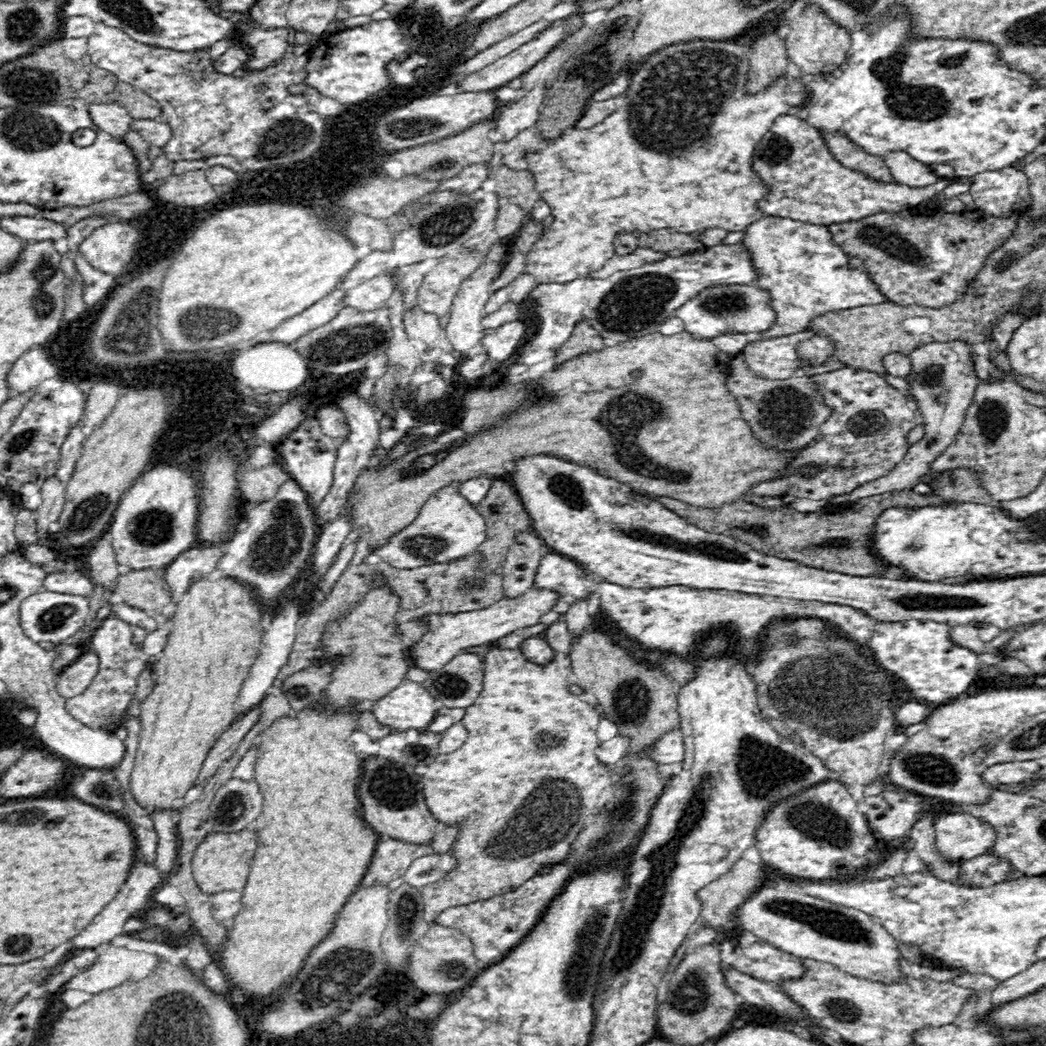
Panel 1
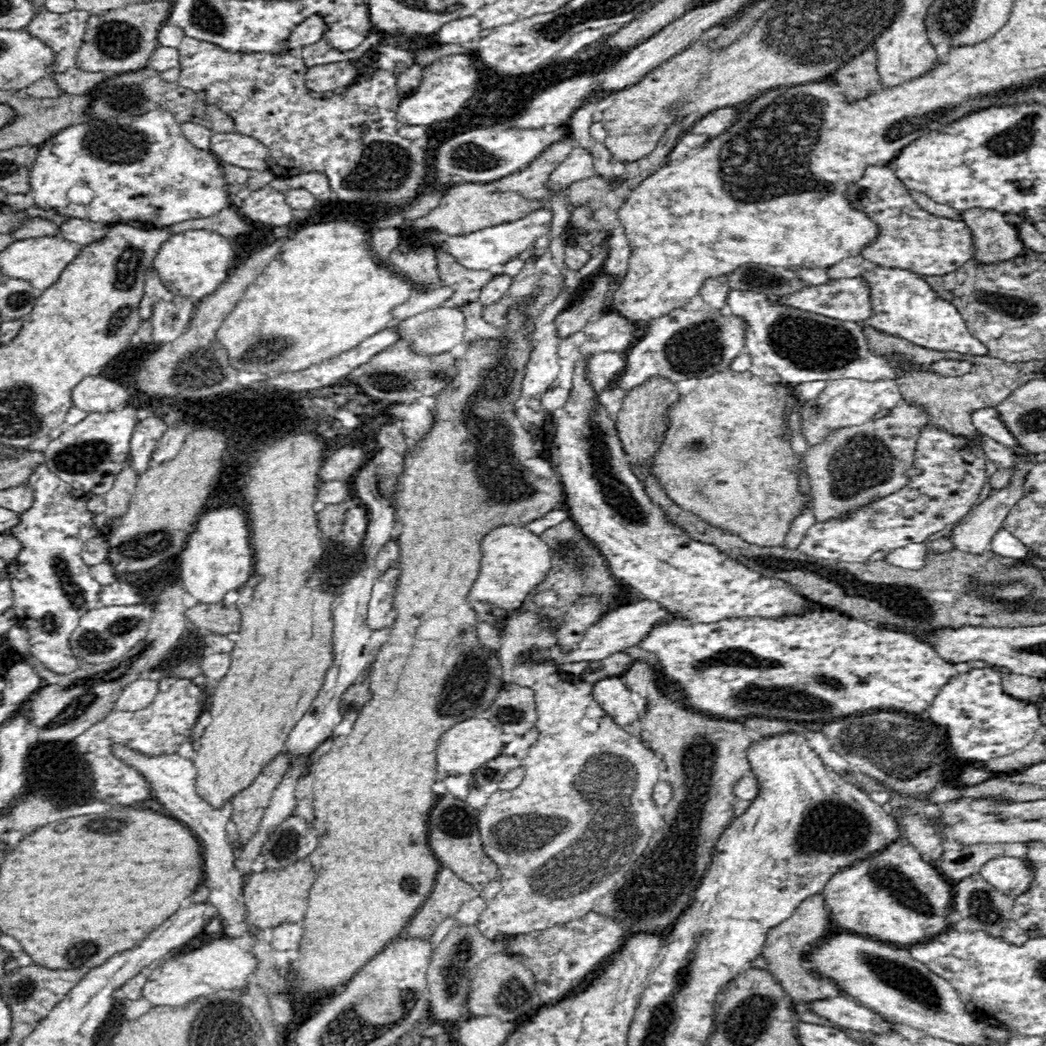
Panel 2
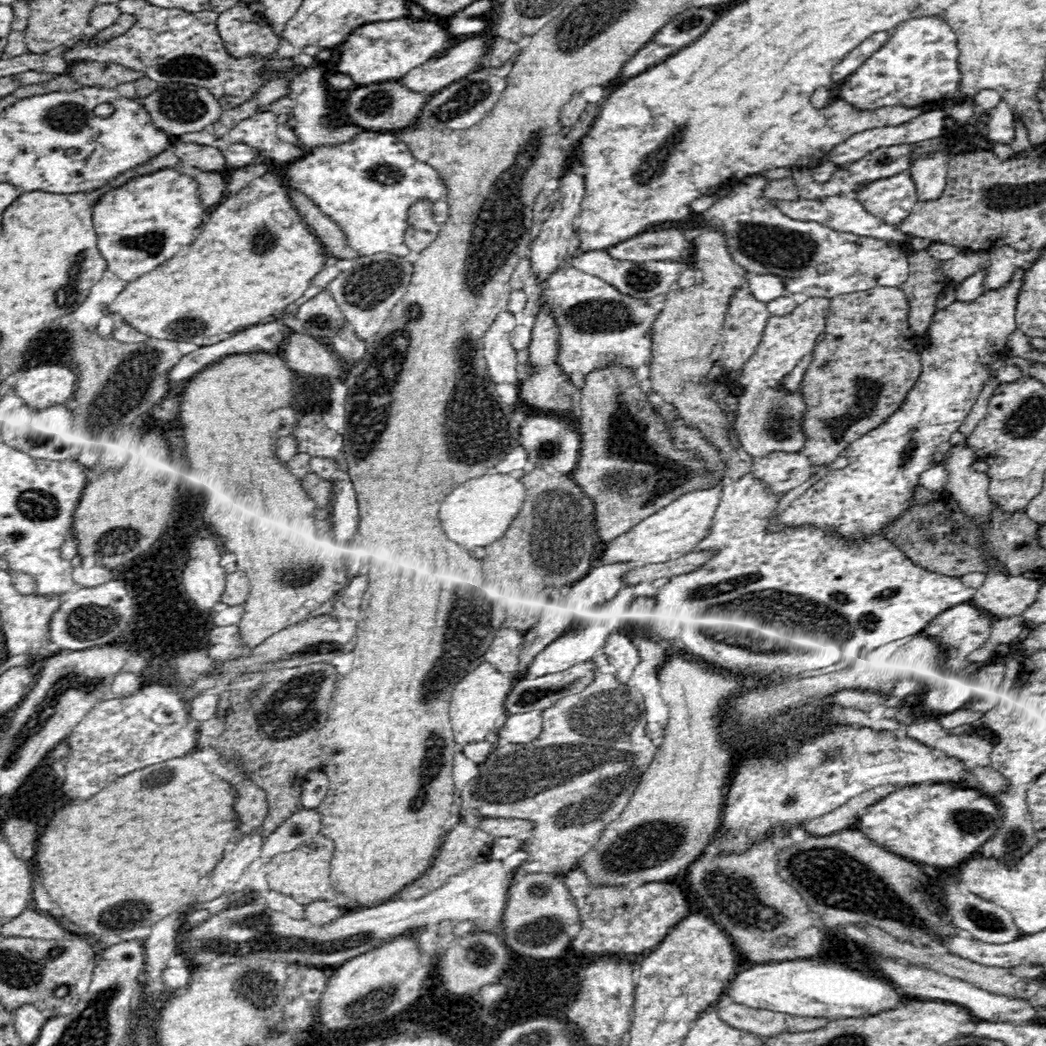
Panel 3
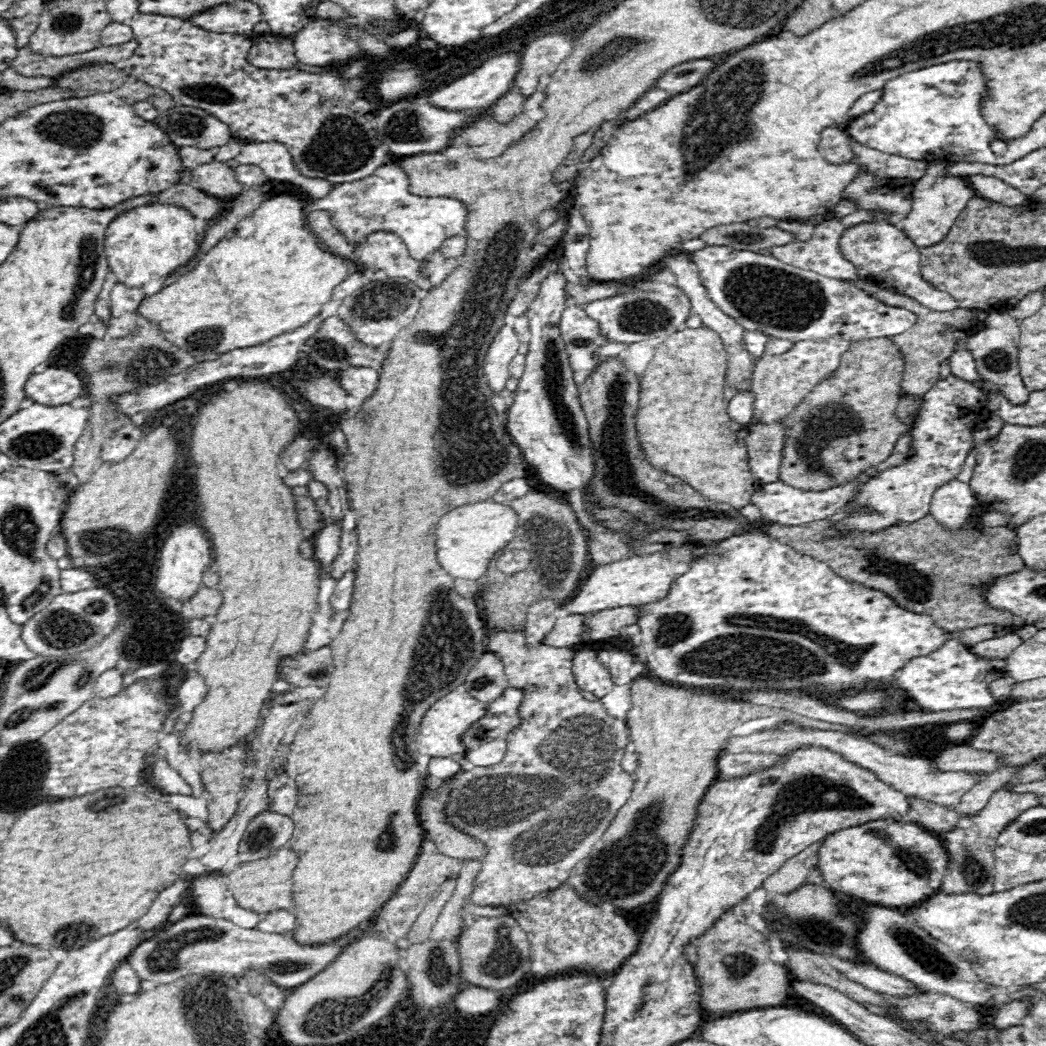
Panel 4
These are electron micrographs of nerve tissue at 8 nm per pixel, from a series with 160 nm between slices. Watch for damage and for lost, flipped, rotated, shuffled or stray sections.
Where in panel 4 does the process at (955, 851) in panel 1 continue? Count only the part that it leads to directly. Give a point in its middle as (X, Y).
(976, 799)

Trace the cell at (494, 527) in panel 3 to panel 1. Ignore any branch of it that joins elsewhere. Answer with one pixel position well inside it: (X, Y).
(448, 528)

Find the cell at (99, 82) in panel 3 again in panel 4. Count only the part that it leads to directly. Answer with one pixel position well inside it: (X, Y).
(108, 78)

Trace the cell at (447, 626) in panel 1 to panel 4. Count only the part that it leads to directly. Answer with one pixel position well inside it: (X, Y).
(644, 579)

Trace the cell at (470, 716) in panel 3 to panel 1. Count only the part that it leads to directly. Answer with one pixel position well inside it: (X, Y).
(409, 707)

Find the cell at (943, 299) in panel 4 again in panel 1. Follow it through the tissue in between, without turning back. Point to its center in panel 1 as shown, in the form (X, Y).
(806, 272)

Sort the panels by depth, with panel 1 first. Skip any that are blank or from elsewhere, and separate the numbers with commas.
1, 2, 4, 3

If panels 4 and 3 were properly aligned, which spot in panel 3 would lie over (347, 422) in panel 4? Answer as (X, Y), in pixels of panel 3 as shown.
(347, 395)

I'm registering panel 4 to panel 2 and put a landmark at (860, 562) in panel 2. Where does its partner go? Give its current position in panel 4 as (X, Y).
(825, 512)

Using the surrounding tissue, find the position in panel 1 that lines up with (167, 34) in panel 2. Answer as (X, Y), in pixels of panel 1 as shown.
(82, 20)

